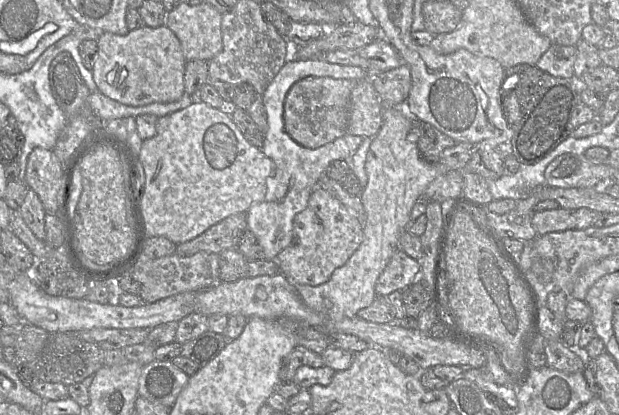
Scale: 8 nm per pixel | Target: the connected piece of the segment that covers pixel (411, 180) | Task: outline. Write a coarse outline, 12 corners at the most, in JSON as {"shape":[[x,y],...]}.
{"shape":[[383,107],[366,157],[363,240],[301,301],[333,322],[357,316],[447,166],[408,140],[412,117]]}

